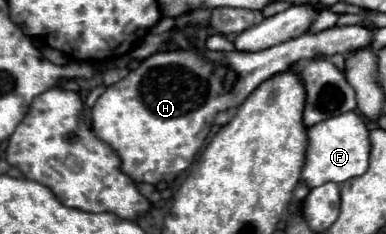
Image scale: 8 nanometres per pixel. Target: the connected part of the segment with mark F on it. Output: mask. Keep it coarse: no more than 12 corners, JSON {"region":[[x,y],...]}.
{"region":[[356,112],[308,128],[302,182],[346,182],[368,170]]}

